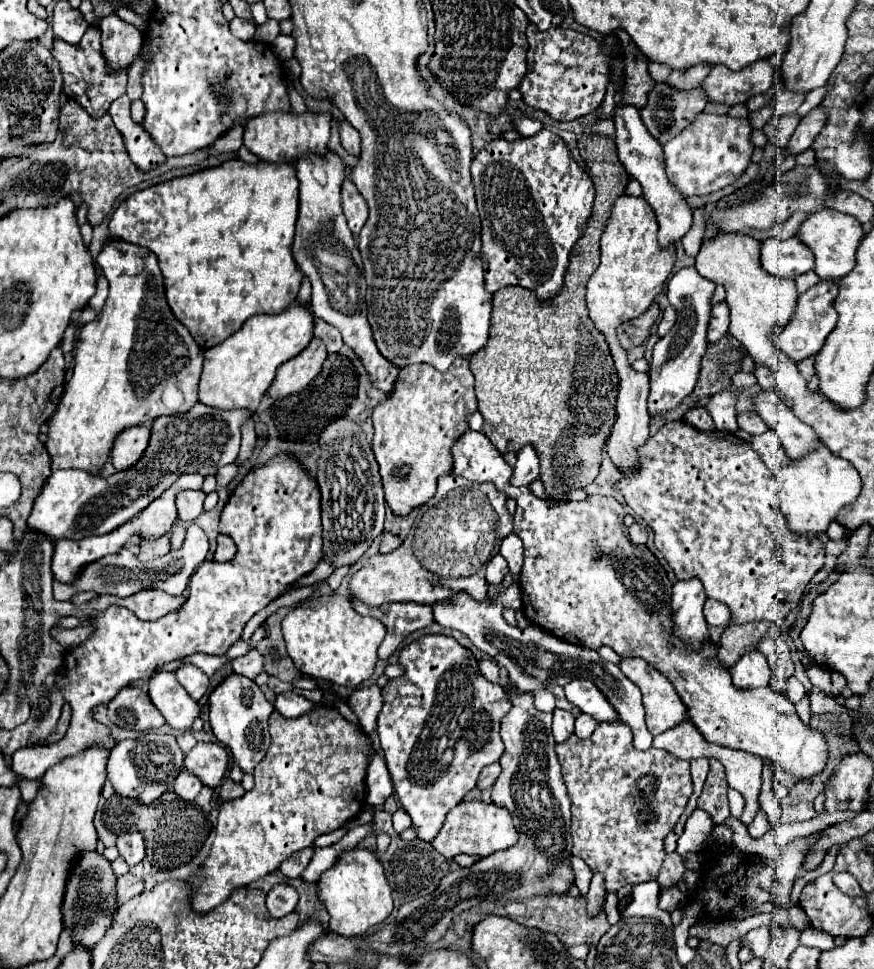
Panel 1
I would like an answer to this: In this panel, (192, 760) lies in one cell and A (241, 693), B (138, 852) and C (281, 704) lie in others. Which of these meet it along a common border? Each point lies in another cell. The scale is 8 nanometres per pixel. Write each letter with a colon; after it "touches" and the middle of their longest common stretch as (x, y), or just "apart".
A: touches (225, 747)
B: apart
C: apart

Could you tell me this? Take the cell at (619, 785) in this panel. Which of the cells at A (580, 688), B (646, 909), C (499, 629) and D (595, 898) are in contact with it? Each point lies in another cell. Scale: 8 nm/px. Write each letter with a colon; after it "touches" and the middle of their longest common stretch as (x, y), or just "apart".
A: touches (608, 721)
B: touches (645, 881)
C: touches (632, 736)
D: touches (603, 880)

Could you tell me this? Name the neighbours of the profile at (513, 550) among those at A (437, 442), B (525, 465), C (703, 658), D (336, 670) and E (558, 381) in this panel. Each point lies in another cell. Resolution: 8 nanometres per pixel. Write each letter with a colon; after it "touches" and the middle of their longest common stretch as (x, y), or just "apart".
A: apart
B: apart
C: touches (522, 550)
D: apart
E: apart

